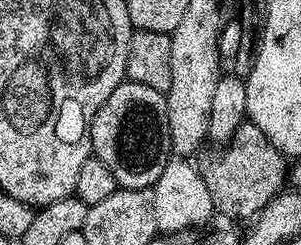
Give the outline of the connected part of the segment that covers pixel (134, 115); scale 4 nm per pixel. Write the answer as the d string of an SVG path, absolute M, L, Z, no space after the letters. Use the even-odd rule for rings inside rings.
M121 82L93 118L89 140L92 153L111 168L118 187L126 190L156 187L171 161L168 97L155 88L147 88L147 84Z

